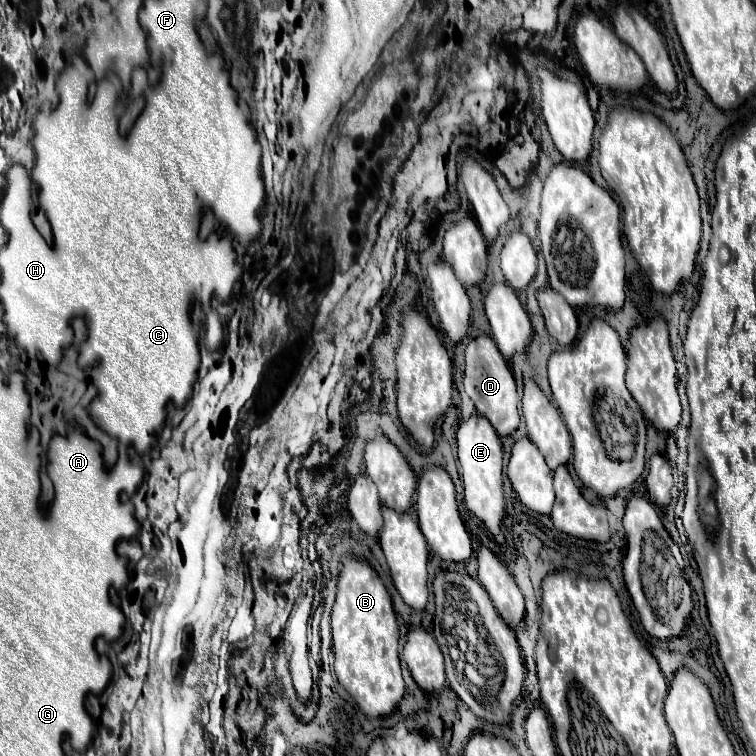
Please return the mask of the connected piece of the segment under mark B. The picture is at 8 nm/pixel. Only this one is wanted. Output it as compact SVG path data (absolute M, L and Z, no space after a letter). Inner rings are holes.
M345 557L337 581L337 599L331 613L331 633L337 681L355 699L367 717L385 717L405 695L399 665L399 627L391 597L375 569L355 557Z

